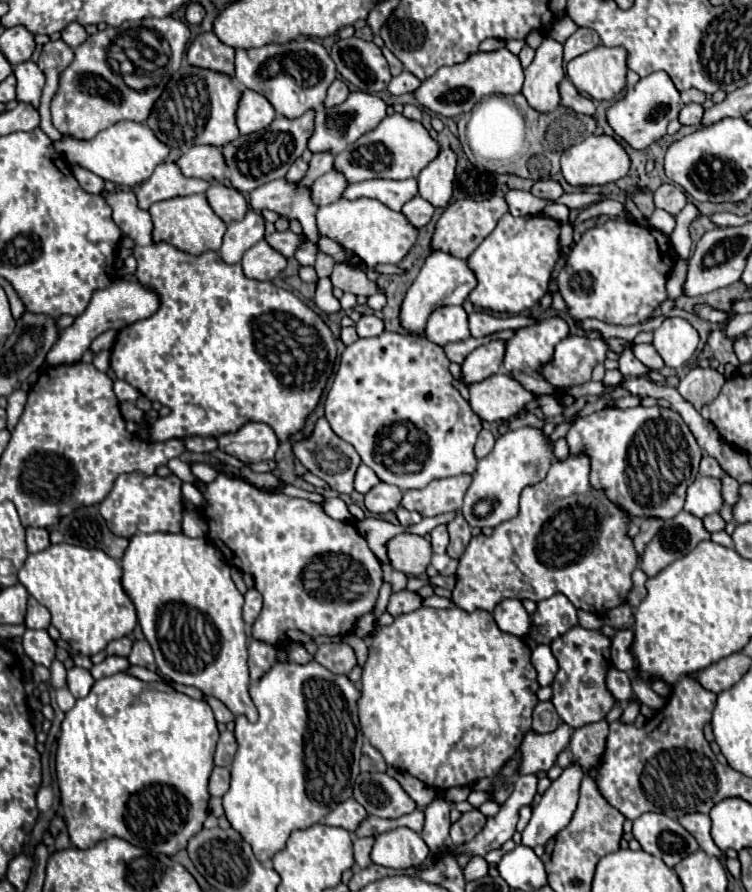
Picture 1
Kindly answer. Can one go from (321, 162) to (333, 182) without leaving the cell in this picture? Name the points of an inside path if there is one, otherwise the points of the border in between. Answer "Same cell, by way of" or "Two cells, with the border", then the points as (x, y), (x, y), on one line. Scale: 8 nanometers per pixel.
Two cells, with the border (310, 188), (318, 177), (321, 177), (322, 175), (324, 175), (324, 173), (329, 173), (332, 169), (334, 169)

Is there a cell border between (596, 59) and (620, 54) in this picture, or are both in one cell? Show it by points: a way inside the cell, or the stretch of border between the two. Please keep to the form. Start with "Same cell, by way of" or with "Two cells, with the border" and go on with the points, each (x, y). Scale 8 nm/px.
Same cell, by way of (617, 52)

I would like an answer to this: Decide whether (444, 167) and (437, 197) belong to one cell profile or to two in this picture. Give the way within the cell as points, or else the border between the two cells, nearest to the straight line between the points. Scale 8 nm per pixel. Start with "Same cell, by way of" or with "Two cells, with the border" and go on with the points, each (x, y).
Same cell, by way of (445, 182)

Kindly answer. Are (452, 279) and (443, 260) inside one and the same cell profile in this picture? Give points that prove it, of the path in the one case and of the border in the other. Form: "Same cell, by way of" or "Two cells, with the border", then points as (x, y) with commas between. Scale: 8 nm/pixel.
Same cell, by way of (443, 270)

